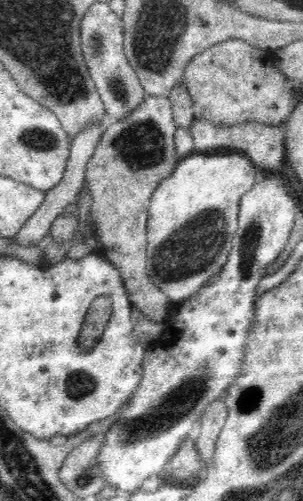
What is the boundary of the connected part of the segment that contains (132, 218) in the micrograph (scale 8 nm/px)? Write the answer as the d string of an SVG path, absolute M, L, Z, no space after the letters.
M145 94L144 100L126 118L106 125L102 139L88 162L82 184L92 195L93 203L88 212L88 220L97 226L100 244L96 251L107 256L108 261L121 272L120 276L128 291L130 302L138 310L144 312L150 320L158 323L164 323L168 319L166 316L170 300L167 294L164 294L156 283L152 282L147 273L147 220L151 198L156 187L161 180L172 174L178 162L182 160L176 154L175 131L177 128L169 97Z

